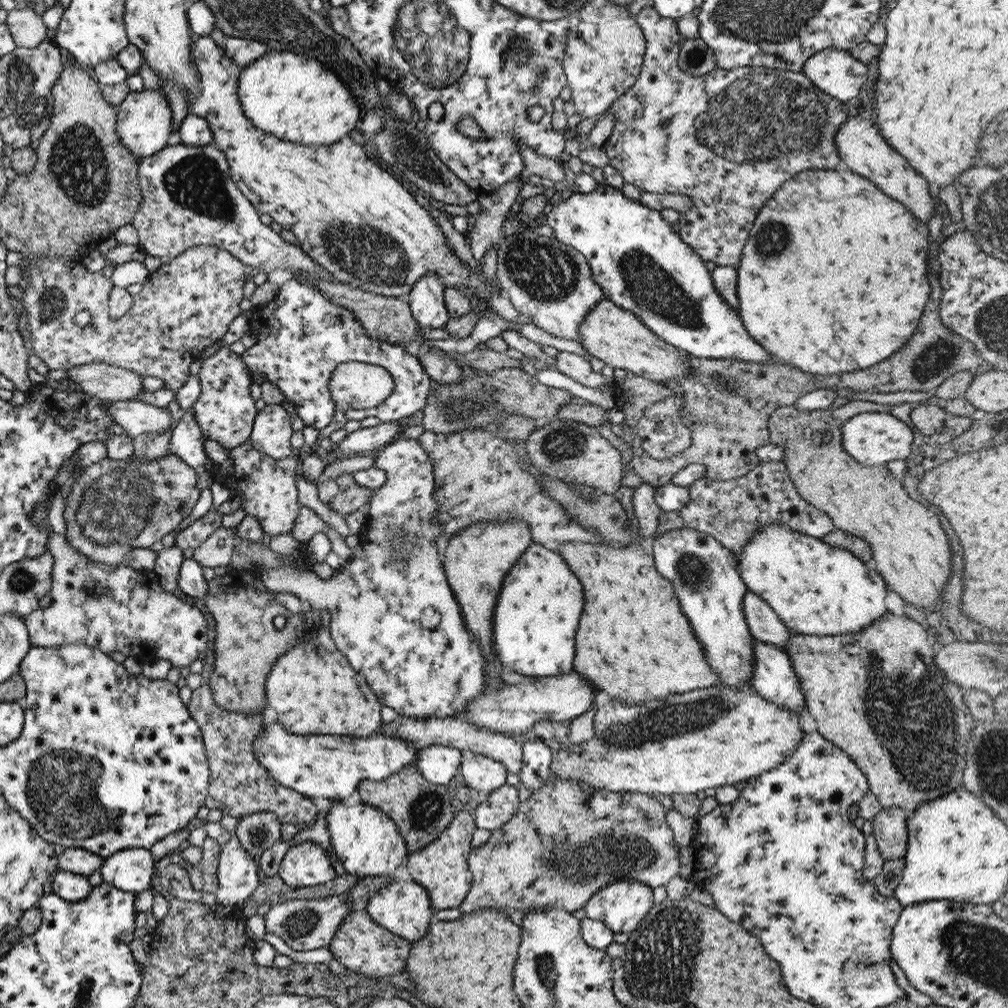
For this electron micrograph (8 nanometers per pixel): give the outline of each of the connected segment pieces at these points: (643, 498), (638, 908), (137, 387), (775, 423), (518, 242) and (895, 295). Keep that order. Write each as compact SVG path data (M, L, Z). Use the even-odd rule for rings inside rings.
M641 483L633 488L631 497L632 508L637 519L639 535L645 538L652 538L657 527L657 517L660 510L657 503L653 500L654 487L651 484Z
M617 880L611 884L605 884L603 888L599 888L587 902L583 910L585 916L591 920L597 920L611 932L631 932L637 928L640 920L649 912L653 906L652 889L641 882L635 880Z
M107 363L71 367L66 370L65 378L71 379L81 391L109 402L134 401L144 391L137 373Z
M794 405L776 408L768 418L766 427L769 442L783 447L783 463L803 500L824 512L836 529L864 540L872 552L875 571L883 577L884 583L901 596L908 605L922 610L939 610L939 598L945 582L951 574L951 550L939 518L931 510L911 499L903 490L901 482L883 464L863 466L841 448L841 422L831 416L831 408L798 411Z
M531 230L503 238L496 246L496 253L495 278L518 314L527 316L535 328L547 335L579 341L579 324L589 310L604 298L584 257L555 238L539 237Z
M842 167L836 169L813 169L799 172L795 178L787 180L770 200L759 210L753 227L740 252L741 257L735 267L736 293L739 301L738 317L745 331L775 361L791 365L809 374L837 376L842 372L853 372L869 368L884 361L897 352L913 335L921 318L921 310L929 298L929 281L927 281L927 248L929 248L928 229L914 216L885 194L881 194L872 182Z

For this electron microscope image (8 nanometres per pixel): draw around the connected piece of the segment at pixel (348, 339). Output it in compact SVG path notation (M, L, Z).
M289 278L278 288L275 298L267 305L254 307L249 310L249 334L253 342L246 346L240 354L246 368L258 372L265 381L274 384L281 391L284 399L294 405L297 416L303 421L304 426L321 430L331 422L334 413L334 402L329 392L329 377L338 364L347 361L373 363L387 370L393 381L391 394L373 408L365 410L348 410L347 420L363 420L367 416L375 416L381 422L399 420L411 416L413 412L422 410L425 406L429 392L433 390L433 382L427 376L424 368L415 355L408 354L401 345L385 343L366 336L355 315L345 307L331 303L319 287L315 287L307 279Z

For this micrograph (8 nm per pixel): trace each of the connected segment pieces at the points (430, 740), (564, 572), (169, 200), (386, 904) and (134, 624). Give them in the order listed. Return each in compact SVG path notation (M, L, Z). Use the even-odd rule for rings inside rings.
M399 716L391 723L382 724L377 730L377 732L386 734L386 736L400 738L404 742L412 742L410 746L414 746L418 751L433 745L457 748L460 752L469 750L474 754L481 754L500 762L505 767L505 770L511 772L511 774L519 774L522 760L521 742L509 736L491 733L490 731L481 730L481 728L477 728L473 724L463 723L461 720L455 718L455 716L443 719L435 717L411 719L410 717L401 718Z
M530 544L511 565L493 607L491 648L500 666L524 677L545 677L572 671L575 624L583 606L577 576L555 550Z
M178 143L139 160L137 165L137 184L139 184L140 204L132 216L130 223L136 231L138 245L143 254L151 254L158 258L161 264L168 264L183 250L193 246L211 246L226 250L240 264L258 269L259 273L268 275L273 270L284 270L289 273L306 273L312 278L333 281L332 277L318 266L295 243L284 242L270 226L259 221L253 206L243 197L237 185L231 180L229 167L223 152L213 144L205 146L189 146Z
M395 880L387 883L385 887L377 889L369 897L365 909L375 923L410 943L427 933L427 925L433 918L433 910L427 893L419 883L413 880L408 882Z
M51 532L46 550L53 559L49 605L31 611L23 622L32 647L83 643L105 654L122 652L126 657L157 659L178 668L203 659L207 620L197 603L159 590L145 571L99 563L77 553L63 535Z

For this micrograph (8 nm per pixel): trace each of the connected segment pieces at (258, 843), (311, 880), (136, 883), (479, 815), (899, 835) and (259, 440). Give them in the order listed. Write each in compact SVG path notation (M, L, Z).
M257 812L238 819L232 832L241 848L258 858L260 854L279 839L278 819L271 812Z
M311 841L288 847L277 875L291 889L317 886L337 876L327 852Z
M133 847L103 859L101 880L123 892L139 893L150 887L155 859L148 850Z
M505 784L483 796L480 804L470 813L476 828L493 831L512 818L519 806L517 789Z
M882 808L871 820L876 849L885 860L903 859L907 846L907 814L899 808Z
M266 404L250 417L248 442L259 454L273 460L283 460L291 454L287 412L278 404Z

